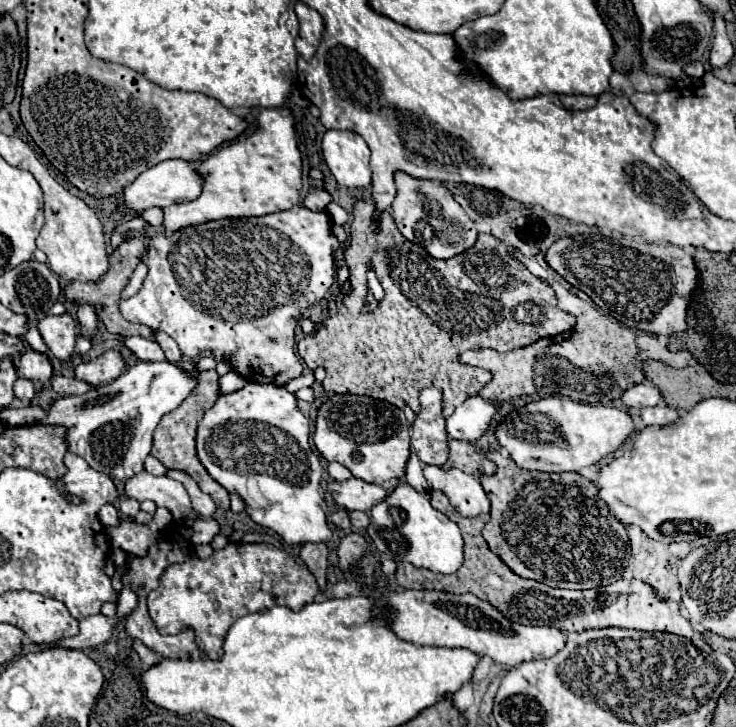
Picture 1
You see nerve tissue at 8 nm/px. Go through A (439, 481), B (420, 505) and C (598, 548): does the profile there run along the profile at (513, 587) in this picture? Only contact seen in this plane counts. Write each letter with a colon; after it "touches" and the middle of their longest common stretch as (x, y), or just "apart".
A: touches (455, 506)
B: touches (462, 545)
C: touches (531, 578)

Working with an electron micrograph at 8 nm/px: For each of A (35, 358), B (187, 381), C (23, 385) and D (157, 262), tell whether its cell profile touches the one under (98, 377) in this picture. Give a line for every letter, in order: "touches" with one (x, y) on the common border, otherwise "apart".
A: apart
B: touches (112, 379)
C: apart
D: apart

